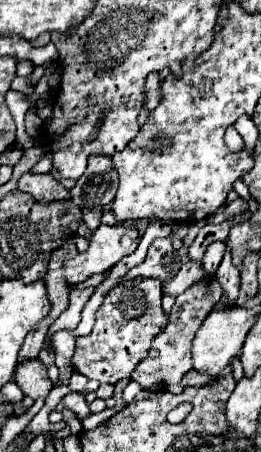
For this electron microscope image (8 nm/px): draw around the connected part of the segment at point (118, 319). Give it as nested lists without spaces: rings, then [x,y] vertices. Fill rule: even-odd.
[[[156,278],[126,280],[112,288],[96,312],[96,324],[88,336],[76,338],[72,366],[86,378],[116,384],[128,378],[134,366],[148,354],[152,338],[166,326],[168,318],[160,306],[162,282]]]

